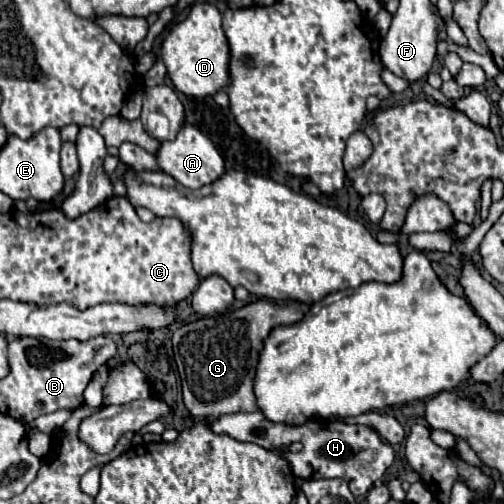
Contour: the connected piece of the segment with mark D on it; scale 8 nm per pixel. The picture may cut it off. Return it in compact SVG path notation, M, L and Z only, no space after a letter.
M197 3L189 17L175 25L161 45L161 59L173 85L187 97L211 97L229 87L229 43L221 29L221 13L213 3Z

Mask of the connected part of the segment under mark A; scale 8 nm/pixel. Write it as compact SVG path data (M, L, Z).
M185 125L175 141L161 143L161 149L157 153L157 163L165 173L169 173L173 179L177 179L181 185L189 189L201 189L203 185L211 185L225 173L225 161L221 159L215 145L193 125Z

